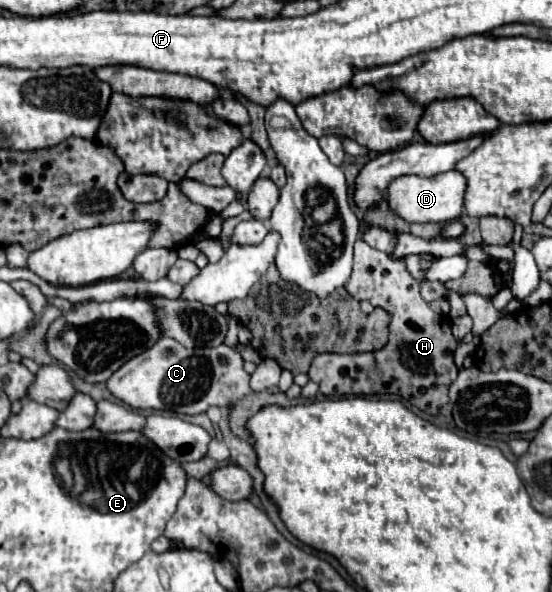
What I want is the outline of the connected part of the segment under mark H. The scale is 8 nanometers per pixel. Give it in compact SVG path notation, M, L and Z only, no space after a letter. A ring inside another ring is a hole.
M363 239L355 241L355 265L345 287L355 299L367 299L373 307L383 307L391 315L389 343L371 353L315 355L309 367L309 379L319 385L319 393L327 397L351 395L397 395L407 399L419 411L429 415L449 415L451 403L447 389L457 377L453 363L455 337L445 315L435 313L421 299L419 281L411 277L403 261L393 261L385 251L373 249Z

